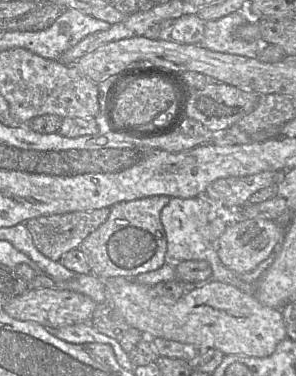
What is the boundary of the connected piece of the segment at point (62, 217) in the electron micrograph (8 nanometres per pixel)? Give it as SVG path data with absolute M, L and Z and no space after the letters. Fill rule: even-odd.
M110 208L77 211L32 218L25 223L36 248L47 258L60 261L61 257L80 247L84 239L102 225Z

